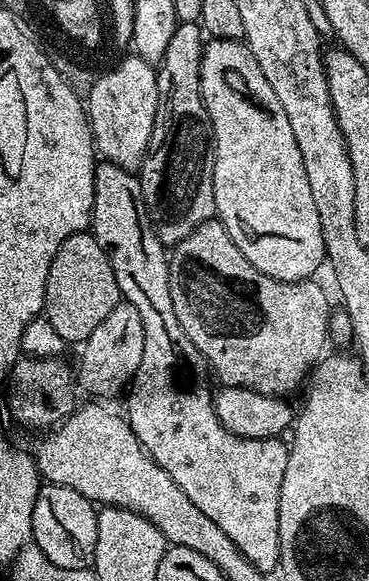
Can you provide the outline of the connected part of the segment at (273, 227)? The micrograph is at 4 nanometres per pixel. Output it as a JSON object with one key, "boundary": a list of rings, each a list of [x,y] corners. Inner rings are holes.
{"boundary":[[[216,39],[210,40],[206,44],[203,55],[201,56],[201,94],[205,100],[205,106],[207,107],[207,115],[209,116],[209,122],[213,128],[213,186],[215,187],[215,207],[217,212],[215,214],[216,220],[223,223],[223,227],[227,231],[227,235],[231,235],[231,239],[235,243],[235,247],[239,247],[239,251],[243,251],[243,255],[249,262],[255,266],[259,272],[263,275],[267,275],[271,279],[276,281],[308,281],[314,276],[313,272],[316,271],[320,265],[323,265],[325,261],[325,244],[323,243],[323,231],[319,227],[319,211],[315,211],[315,199],[311,199],[311,186],[307,184],[307,171],[303,171],[303,155],[299,155],[299,143],[295,143],[295,131],[291,131],[291,123],[287,123],[287,115],[281,109],[277,103],[277,96],[275,91],[271,91],[271,83],[267,83],[266,77],[263,75],[263,71],[259,71],[259,63],[255,63],[255,55],[251,55],[248,45],[241,41],[219,41]]]}

